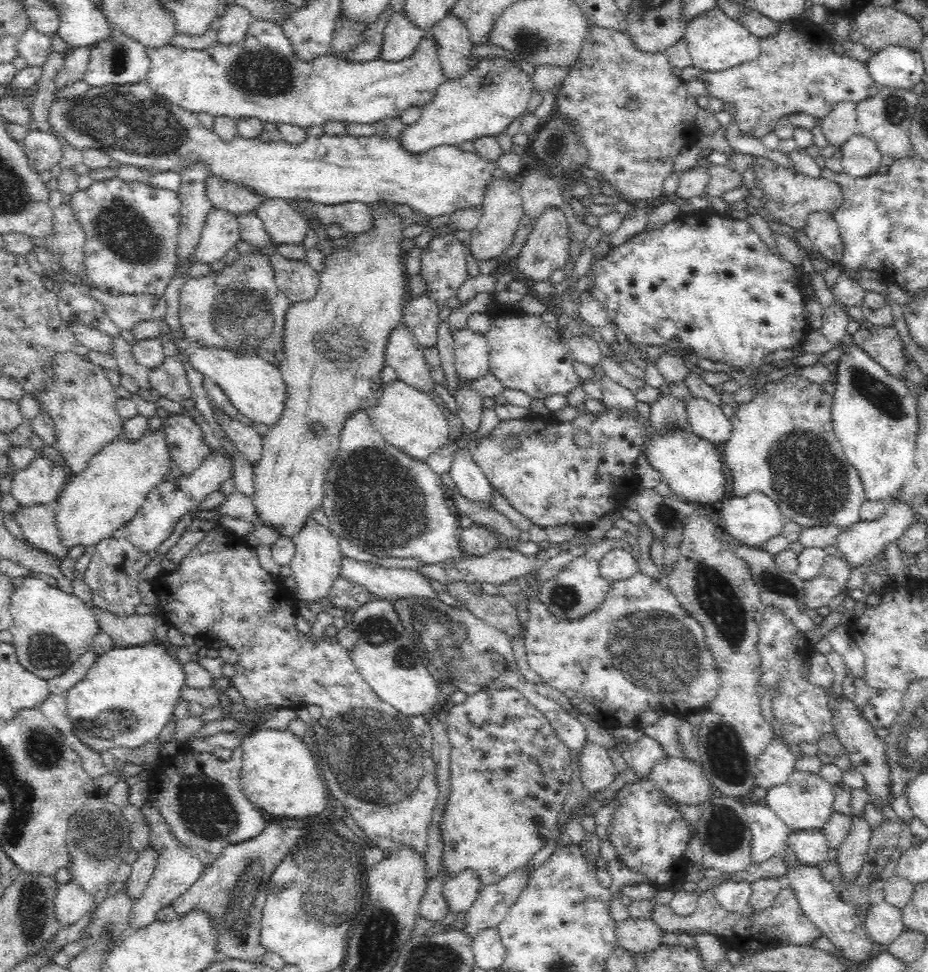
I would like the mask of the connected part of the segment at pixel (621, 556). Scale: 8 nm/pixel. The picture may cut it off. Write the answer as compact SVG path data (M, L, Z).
M622 548L608 551L599 561L599 565L600 573L610 581L610 584L630 578L639 571L638 558L633 552Z

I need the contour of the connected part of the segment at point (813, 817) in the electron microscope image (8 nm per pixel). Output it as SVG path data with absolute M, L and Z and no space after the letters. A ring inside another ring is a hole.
M794 771L789 776L786 784L769 788L767 790L767 796L762 802L768 805L768 808L773 810L778 815L778 818L781 818L786 823L786 826L791 831L796 832L800 830L821 830L826 822L828 822L830 815L833 813L833 800L834 795L831 785L825 781L823 777L818 774L808 774L806 772Z

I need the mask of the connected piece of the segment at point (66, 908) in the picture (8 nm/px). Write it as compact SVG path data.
M70 880L66 884L58 883L53 900L55 915L63 928L75 924L90 912L94 904L94 896L90 896L86 889Z

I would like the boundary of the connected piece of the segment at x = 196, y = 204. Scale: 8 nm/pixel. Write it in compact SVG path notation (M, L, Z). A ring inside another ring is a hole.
M192 164L181 174L179 197L182 201L181 225L175 246L175 276L182 270L188 272L195 264L197 247L200 245L203 218L213 207L207 197L205 180L209 172L204 164Z

